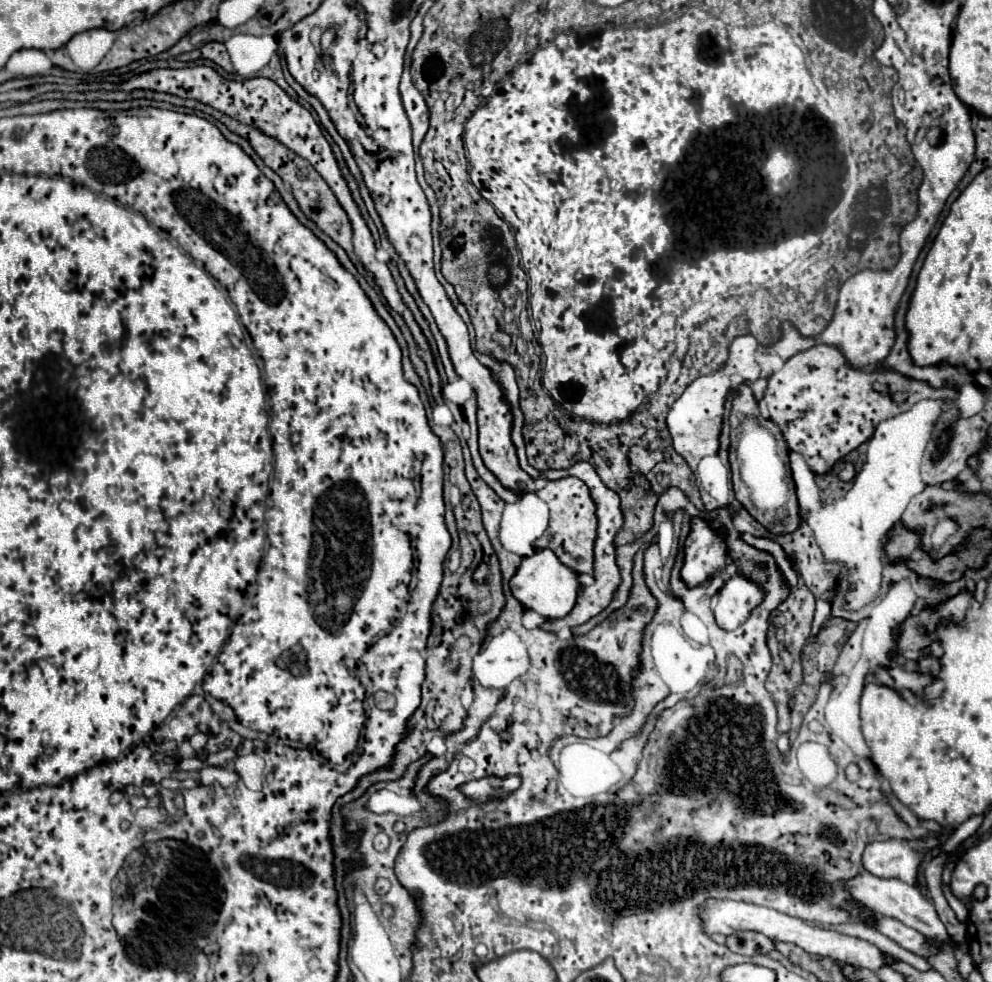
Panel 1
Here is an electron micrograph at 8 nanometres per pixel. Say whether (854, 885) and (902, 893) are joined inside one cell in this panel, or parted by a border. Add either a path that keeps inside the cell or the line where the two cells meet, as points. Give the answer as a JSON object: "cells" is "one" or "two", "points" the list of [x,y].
{"cells":"one","points":[[881,893]]}

